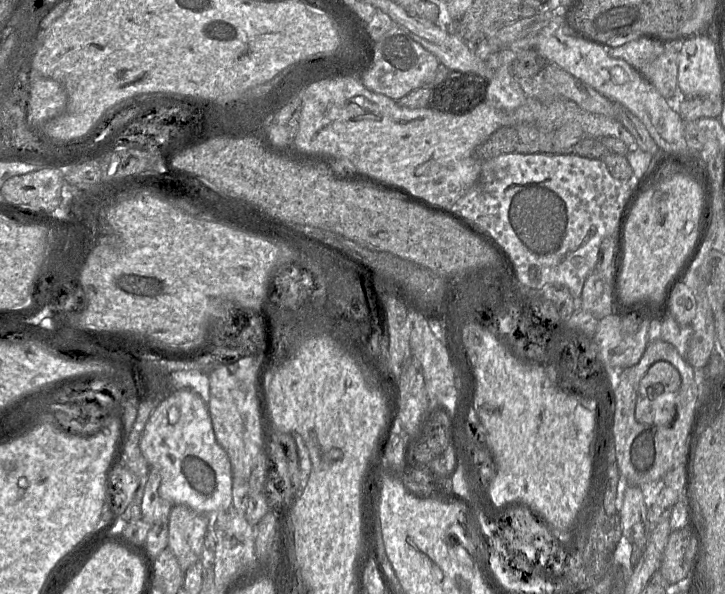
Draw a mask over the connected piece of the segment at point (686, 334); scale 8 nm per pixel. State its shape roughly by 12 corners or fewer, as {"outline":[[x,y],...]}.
{"outline":[[668,312],[650,320],[648,343],[671,344],[687,360],[691,325],[679,325]]}

